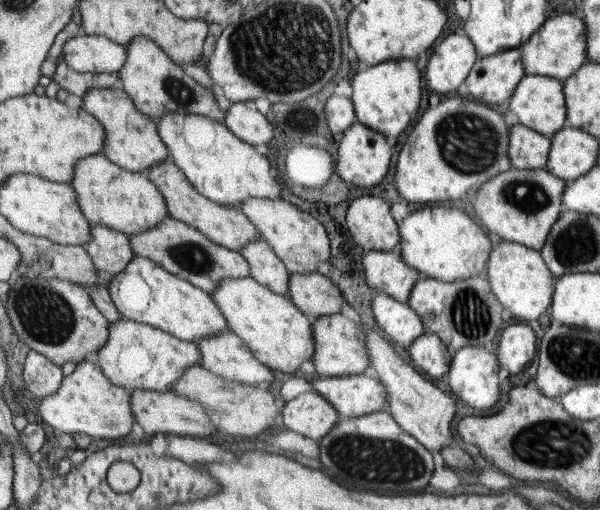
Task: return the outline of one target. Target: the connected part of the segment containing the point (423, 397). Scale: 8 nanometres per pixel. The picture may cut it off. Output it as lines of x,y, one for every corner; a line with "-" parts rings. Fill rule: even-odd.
364,330
364,336
366,336
367,351
370,352
370,372
376,375
386,387
389,392
387,399
387,410
398,421
399,426
404,431
407,431
410,435
414,435
423,446
426,446
427,450
431,450
432,453
438,453
447,444
451,444
451,422
455,418
455,402
445,394
441,392
439,386
433,386
433,379
428,378
425,380
425,376
421,373
417,374
411,366
407,366
395,352
393,348
389,346
389,342
385,338
381,338
377,332
373,330

